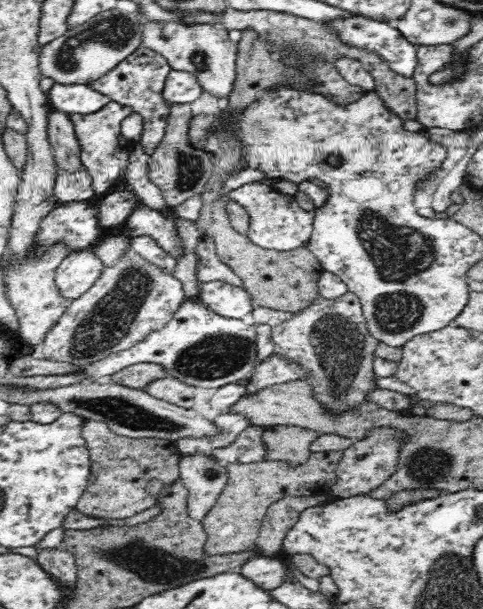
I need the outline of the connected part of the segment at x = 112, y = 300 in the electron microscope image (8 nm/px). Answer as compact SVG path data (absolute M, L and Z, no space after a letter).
M130 248L118 264L102 269L102 275L98 277L97 283L92 285L86 293L80 295L78 299L71 300L68 309L48 330L46 337L34 346L31 355L36 359L64 361L80 367L91 365L95 363L94 361L106 359L113 353L130 349L132 345L142 341L154 330L162 329L174 317L174 313L182 305L184 299L183 285L179 279L166 274L162 268L146 261Z

